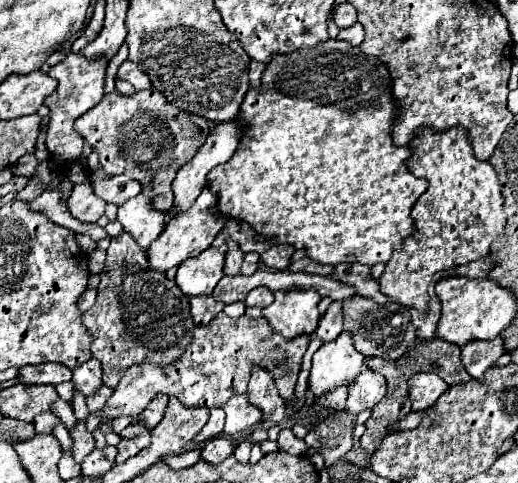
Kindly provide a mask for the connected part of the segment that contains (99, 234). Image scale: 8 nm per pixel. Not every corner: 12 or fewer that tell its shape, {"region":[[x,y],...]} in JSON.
{"region":[[60,188],[46,190],[30,206],[58,226],[92,240],[106,238],[98,224],[70,216]]}

